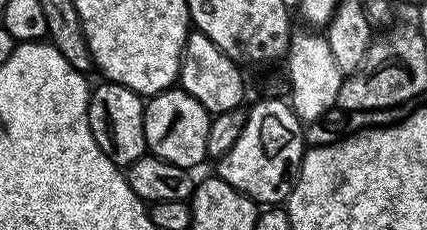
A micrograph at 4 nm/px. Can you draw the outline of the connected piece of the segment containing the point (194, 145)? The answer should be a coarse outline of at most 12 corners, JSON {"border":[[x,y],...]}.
{"border":[[180,89],[145,104],[148,154],[196,169],[210,112]]}

